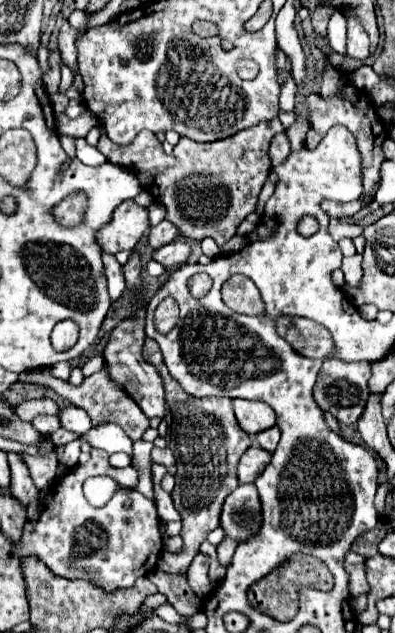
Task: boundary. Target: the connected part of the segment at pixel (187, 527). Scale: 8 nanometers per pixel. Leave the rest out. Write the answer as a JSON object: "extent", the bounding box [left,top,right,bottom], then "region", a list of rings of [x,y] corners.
{"extent":[144,339,252,575],"region":[[[146,339],[144,357],[156,367],[156,371],[160,373],[164,381],[166,403],[170,411],[170,425],[168,425],[166,441],[168,441],[168,447],[174,451],[176,467],[178,467],[172,501],[174,501],[174,507],[182,515],[180,533],[183,539],[182,551],[180,555],[174,555],[174,557],[160,557],[158,567],[170,575],[186,575],[206,535],[214,531],[216,527],[220,527],[222,503],[228,497],[228,493],[232,493],[238,487],[236,467],[242,453],[252,445],[252,437],[240,429],[232,411],[232,399],[228,397],[198,399],[184,393],[184,389],[168,375],[160,347],[154,339]]]}

